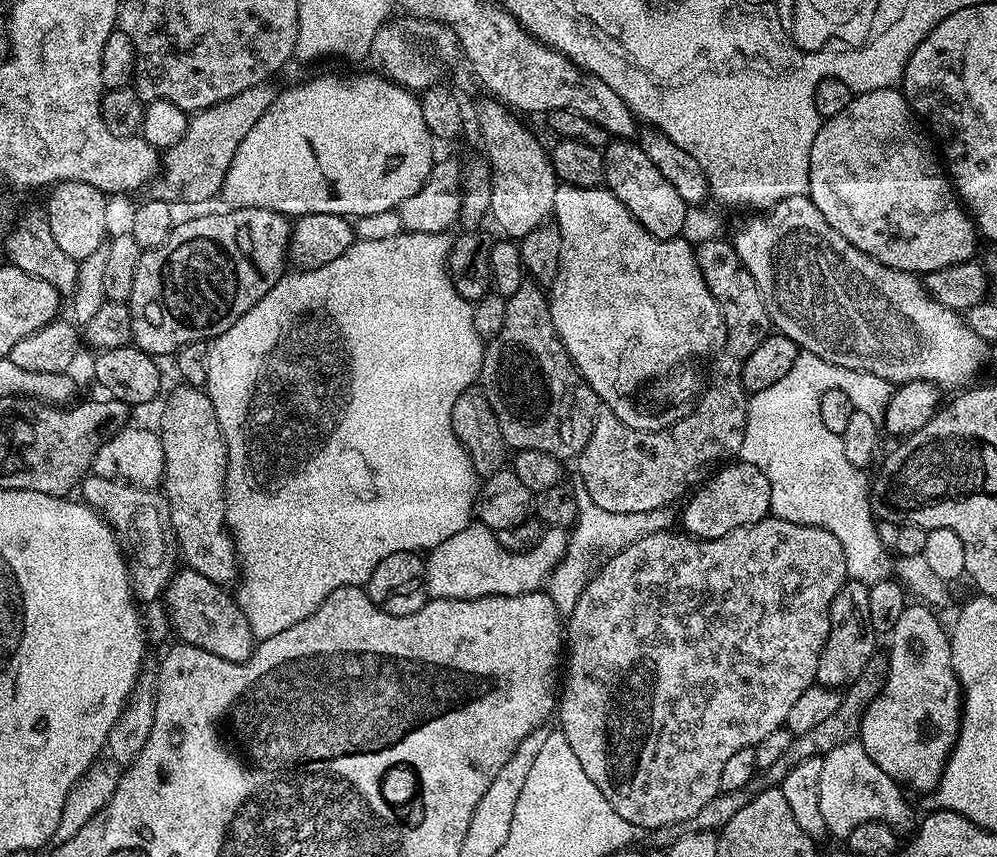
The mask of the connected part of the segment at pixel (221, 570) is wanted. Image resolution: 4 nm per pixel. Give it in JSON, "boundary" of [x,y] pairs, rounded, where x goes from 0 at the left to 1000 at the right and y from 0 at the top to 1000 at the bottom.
{"boundary":[[[182,447],[169,462],[160,485],[160,515],[164,526],[162,578],[176,638],[184,657],[203,674],[222,684],[239,672],[237,636],[225,610],[225,568],[229,557],[229,526],[205,453]]]}

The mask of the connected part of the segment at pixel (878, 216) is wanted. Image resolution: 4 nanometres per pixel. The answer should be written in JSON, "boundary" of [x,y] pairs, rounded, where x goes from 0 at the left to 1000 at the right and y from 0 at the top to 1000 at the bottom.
{"boundary":[[[902,102],[856,111],[853,124],[823,144],[816,170],[812,170],[809,229],[824,245],[824,254],[861,292],[894,313],[930,320],[974,305],[978,300],[975,298],[979,294],[981,272],[941,190],[940,174],[927,165],[915,140],[917,132]]]}

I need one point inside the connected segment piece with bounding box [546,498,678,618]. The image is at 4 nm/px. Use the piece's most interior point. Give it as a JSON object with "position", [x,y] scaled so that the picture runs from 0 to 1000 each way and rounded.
{"position":[598,620]}

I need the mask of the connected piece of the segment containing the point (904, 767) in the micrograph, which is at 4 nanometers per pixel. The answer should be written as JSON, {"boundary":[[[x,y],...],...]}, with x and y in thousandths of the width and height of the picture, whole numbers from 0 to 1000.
{"boundary":[[[926,702],[908,704],[905,718],[893,740],[895,753],[889,760],[891,786],[887,791],[885,805],[867,830],[861,855],[863,869],[869,880],[873,880],[873,884],[877,884],[881,898],[889,898],[889,903],[893,903],[893,908],[897,908],[904,919],[916,919],[924,926],[937,923],[945,908],[963,851],[965,830],[963,792],[959,790],[955,776],[955,748],[949,733],[943,729],[942,721],[935,714],[938,713]]]}

